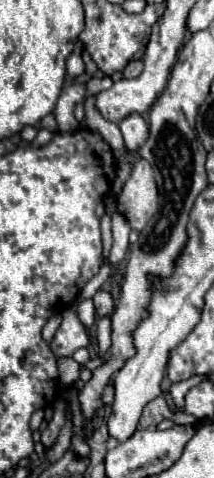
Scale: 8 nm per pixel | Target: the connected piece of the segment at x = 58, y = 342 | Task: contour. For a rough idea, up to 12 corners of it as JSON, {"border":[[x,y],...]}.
{"border":[[73,311],[49,343],[57,359],[87,347],[89,335]]}

